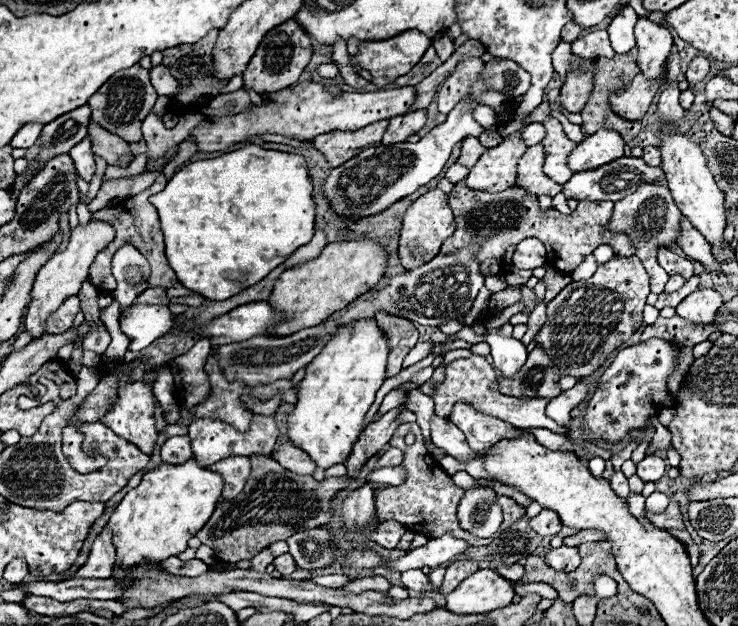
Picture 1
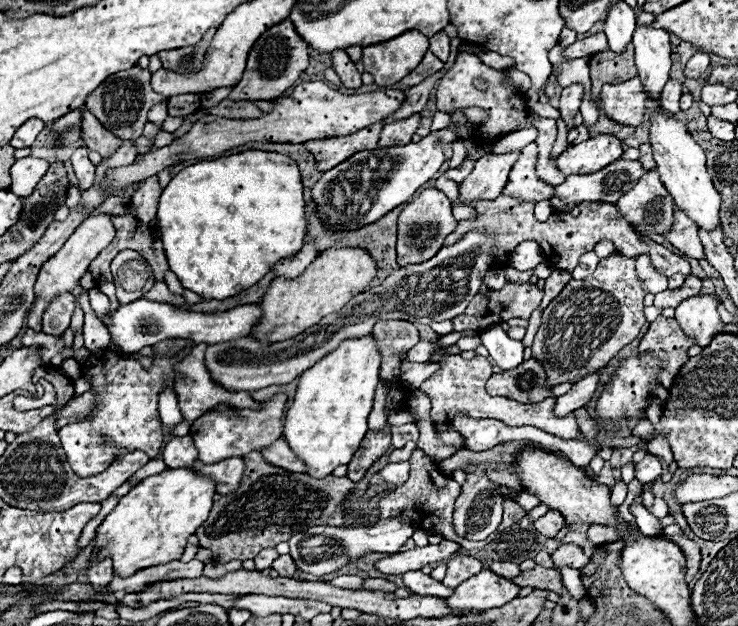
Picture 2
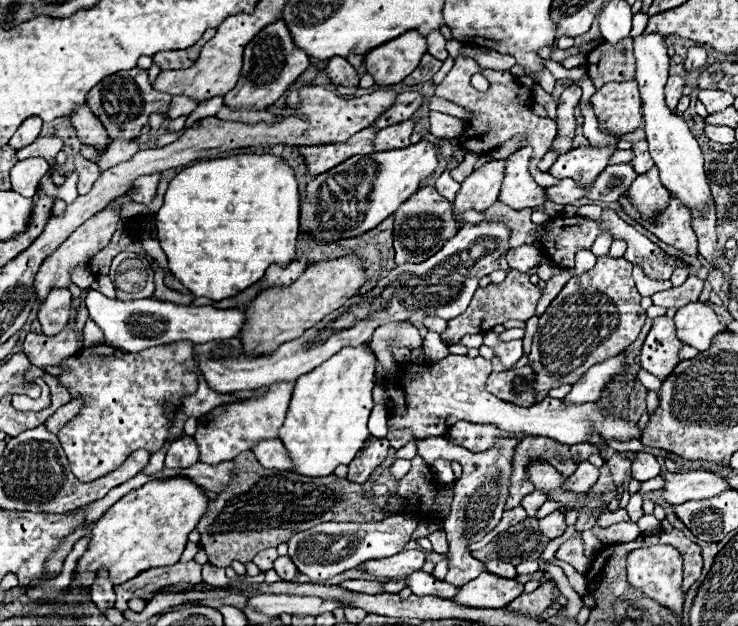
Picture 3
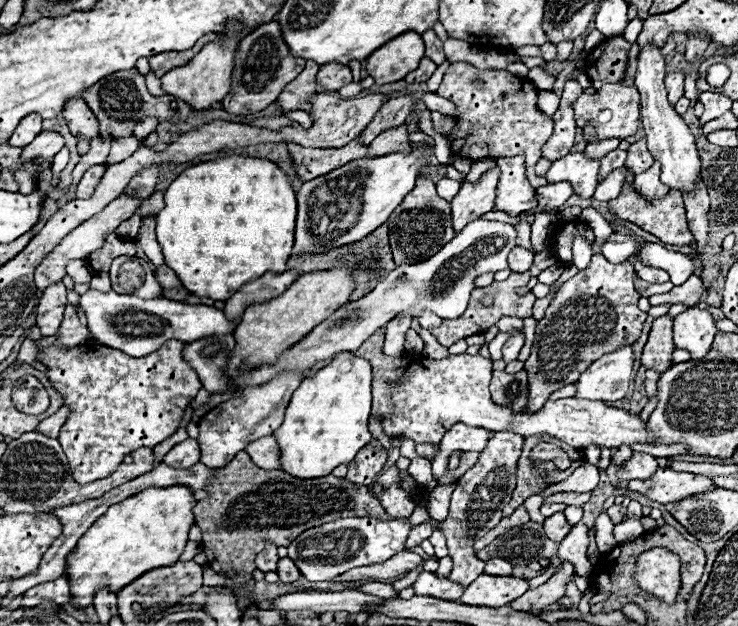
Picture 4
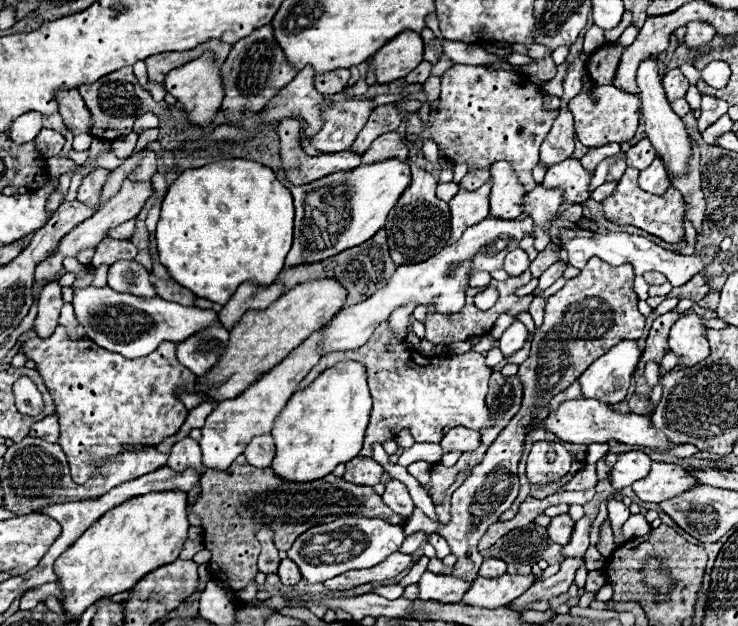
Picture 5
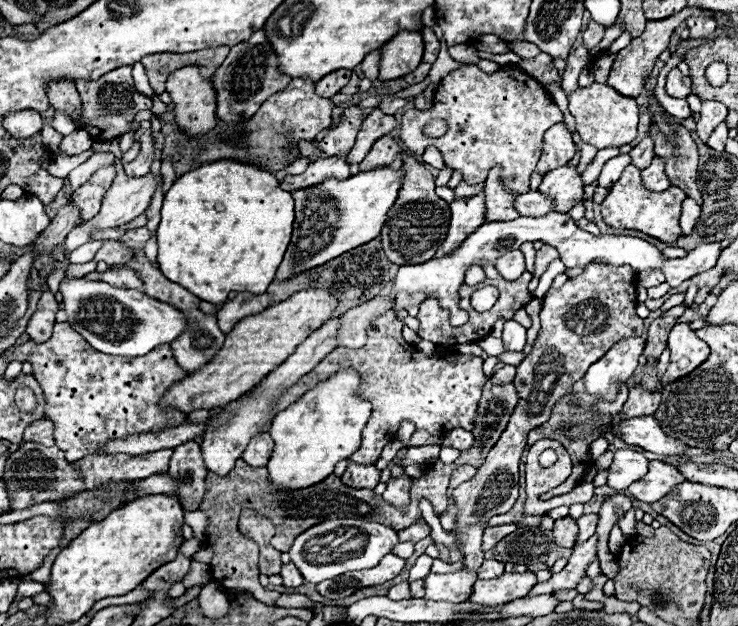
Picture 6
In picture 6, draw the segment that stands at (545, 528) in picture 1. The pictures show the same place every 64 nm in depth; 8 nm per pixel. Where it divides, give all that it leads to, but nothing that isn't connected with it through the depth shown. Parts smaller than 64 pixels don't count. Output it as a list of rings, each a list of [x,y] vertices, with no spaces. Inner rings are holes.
[[[570,516],[556,520],[554,528],[552,528],[552,534],[554,534],[554,542],[558,542],[558,546],[572,548],[576,544],[576,536],[578,536],[576,520],[572,520]]]

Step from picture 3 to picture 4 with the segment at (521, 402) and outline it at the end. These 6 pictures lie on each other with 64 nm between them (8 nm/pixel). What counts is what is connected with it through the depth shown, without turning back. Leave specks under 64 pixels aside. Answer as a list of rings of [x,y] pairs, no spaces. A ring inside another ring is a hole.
[[[520,370],[516,374],[494,372],[490,392],[494,402],[510,406],[512,410],[524,410],[528,404],[528,372],[526,370]]]

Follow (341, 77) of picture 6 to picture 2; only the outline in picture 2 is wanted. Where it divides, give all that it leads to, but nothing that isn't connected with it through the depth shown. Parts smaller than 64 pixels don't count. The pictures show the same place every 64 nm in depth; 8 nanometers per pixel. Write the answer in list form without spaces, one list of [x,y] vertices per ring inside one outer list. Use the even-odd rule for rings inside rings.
[[[334,50],[332,52],[332,66],[334,66],[336,74],[340,76],[340,80],[346,88],[360,88],[362,86],[360,72],[356,70],[354,62],[348,58],[348,54],[344,50]]]

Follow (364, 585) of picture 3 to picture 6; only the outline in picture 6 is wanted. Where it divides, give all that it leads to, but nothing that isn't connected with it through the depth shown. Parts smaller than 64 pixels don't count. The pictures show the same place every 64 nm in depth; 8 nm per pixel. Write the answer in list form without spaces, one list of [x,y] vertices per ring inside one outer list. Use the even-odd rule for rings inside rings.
[[[402,582],[402,584],[396,584],[388,590],[386,594],[390,600],[402,600],[402,598],[410,598],[410,590],[408,590],[408,584]]]

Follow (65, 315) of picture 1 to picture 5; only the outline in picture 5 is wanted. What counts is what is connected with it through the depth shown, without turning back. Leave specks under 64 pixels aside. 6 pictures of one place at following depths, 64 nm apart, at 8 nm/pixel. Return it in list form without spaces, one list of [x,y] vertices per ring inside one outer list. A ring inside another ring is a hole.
[[[48,282],[38,298],[38,316],[34,324],[38,338],[48,338],[56,330],[62,304],[62,286],[58,282]]]

